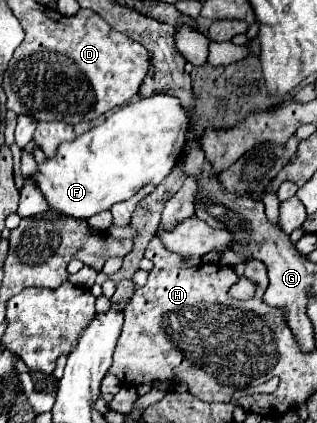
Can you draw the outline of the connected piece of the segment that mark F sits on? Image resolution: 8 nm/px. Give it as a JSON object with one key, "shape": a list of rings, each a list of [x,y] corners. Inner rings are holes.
{"shape":[[[160,93],[138,99],[116,109],[102,125],[70,143],[62,143],[54,159],[44,159],[28,179],[38,185],[50,209],[74,219],[88,219],[114,203],[130,199],[144,185],[162,183],[178,161],[188,121],[176,97]]]}

